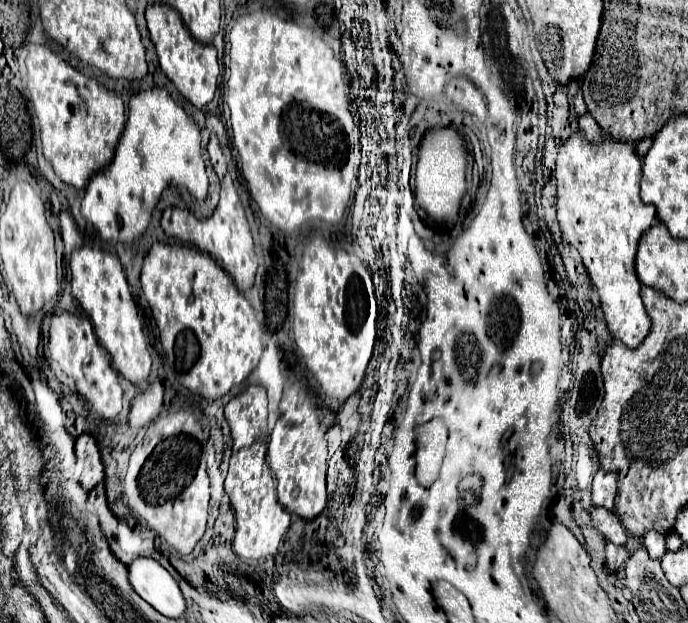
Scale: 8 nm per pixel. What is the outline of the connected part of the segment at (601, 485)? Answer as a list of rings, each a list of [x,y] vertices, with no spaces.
[[[598,470],[592,480],[592,502],[594,506],[602,506],[606,510],[614,508],[616,498],[616,474]]]

